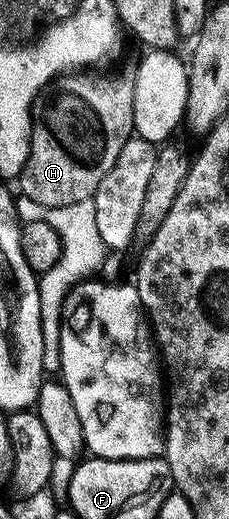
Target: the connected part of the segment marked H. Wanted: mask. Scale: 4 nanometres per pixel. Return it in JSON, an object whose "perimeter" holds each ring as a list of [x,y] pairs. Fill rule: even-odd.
{"perimeter":[[[61,73],[52,80],[51,85],[46,85],[37,92],[33,99],[32,113],[33,123],[29,126],[29,156],[23,165],[19,176],[19,184],[21,183],[20,194],[26,199],[35,201],[39,205],[47,207],[66,207],[67,205],[75,205],[76,203],[88,203],[92,200],[93,194],[99,189],[99,181],[103,181],[103,177],[107,177],[107,173],[111,169],[111,165],[115,165],[115,157],[119,157],[119,149],[123,149],[123,145],[134,134],[133,129],[133,80],[121,75],[117,75],[112,79],[109,75],[71,75],[73,73]]]}

